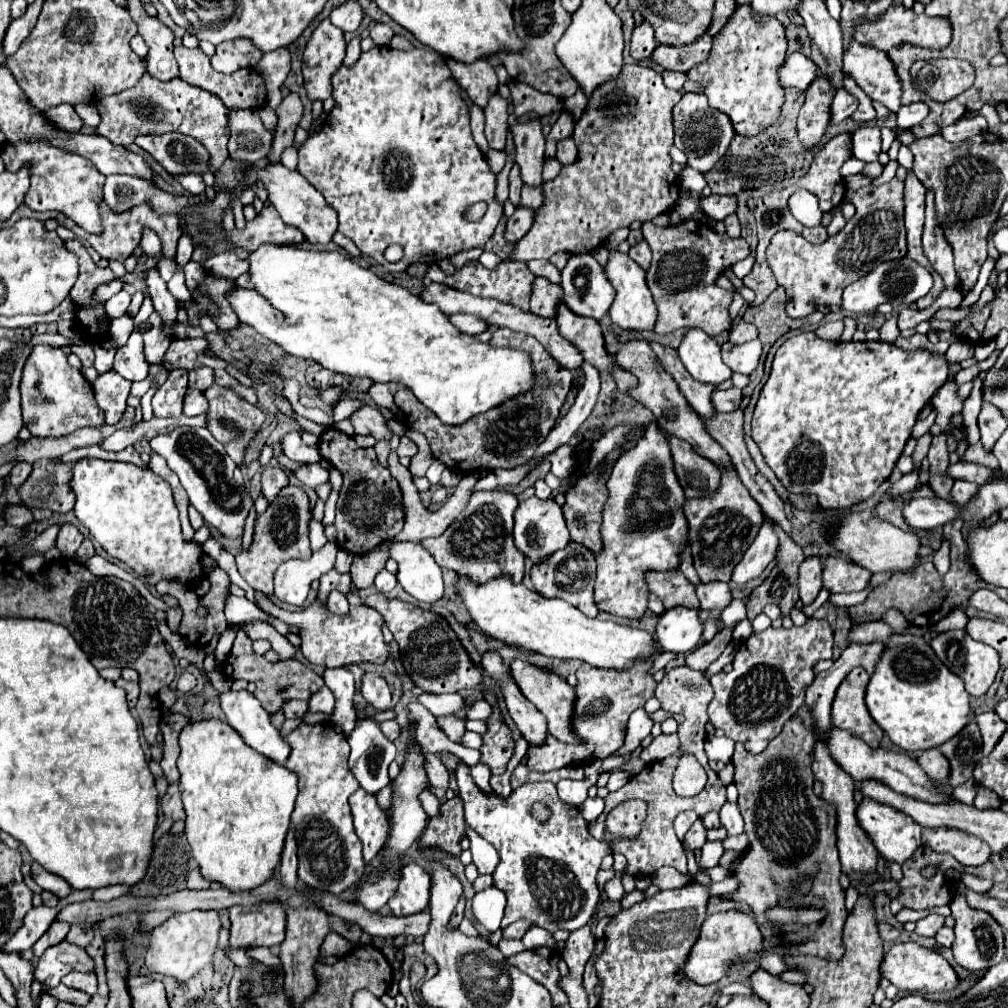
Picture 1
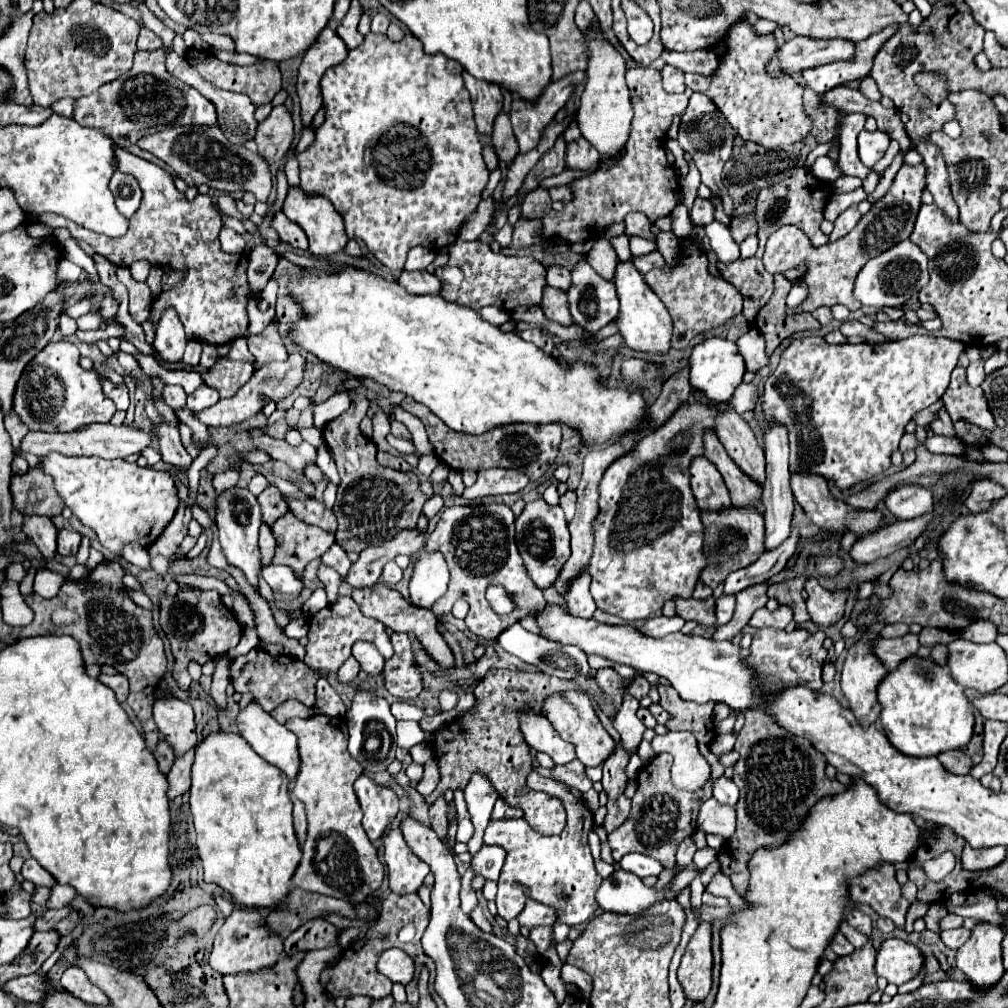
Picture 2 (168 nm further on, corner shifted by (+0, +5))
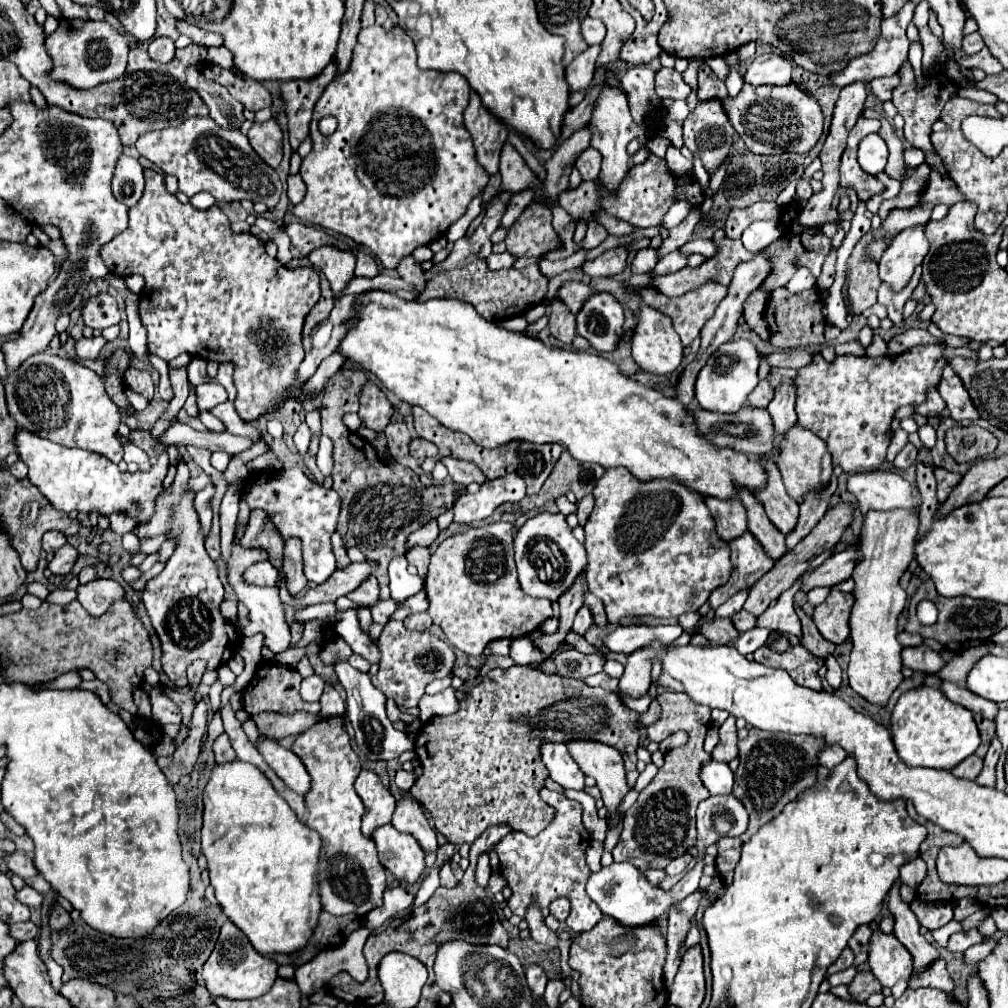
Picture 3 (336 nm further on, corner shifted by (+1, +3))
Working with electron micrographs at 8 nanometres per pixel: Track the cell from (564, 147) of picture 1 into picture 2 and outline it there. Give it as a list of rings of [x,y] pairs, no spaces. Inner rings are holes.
[[[579,138],[567,146],[567,158],[565,160],[567,160],[569,168],[593,170],[593,168],[597,168],[601,156],[597,154],[597,150],[589,142],[585,142],[585,138]]]

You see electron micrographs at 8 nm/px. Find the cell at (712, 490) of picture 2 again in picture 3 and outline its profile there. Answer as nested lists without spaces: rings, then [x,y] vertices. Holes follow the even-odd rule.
[[[704,496],[704,502],[714,518],[716,534],[722,540],[732,540],[746,532],[746,512],[744,512],[744,506],[740,504],[740,500],[736,500],[736,498],[720,500],[714,496]]]

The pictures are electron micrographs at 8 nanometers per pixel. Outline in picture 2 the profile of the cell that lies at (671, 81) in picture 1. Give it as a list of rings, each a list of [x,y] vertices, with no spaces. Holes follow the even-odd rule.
[[[663,66],[661,70],[663,76],[663,88],[667,92],[685,92],[685,82],[683,82],[683,72],[675,66]]]

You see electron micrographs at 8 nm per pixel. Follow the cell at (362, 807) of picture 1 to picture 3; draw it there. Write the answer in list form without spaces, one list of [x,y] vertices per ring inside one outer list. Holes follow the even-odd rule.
[[[362,770],[356,778],[356,792],[366,806],[366,812],[362,816],[362,834],[370,838],[378,826],[384,826],[392,820],[396,800],[380,782],[380,778],[370,770]]]

